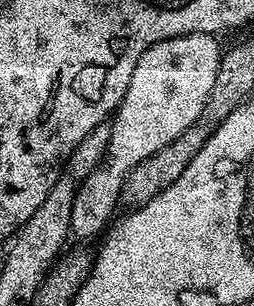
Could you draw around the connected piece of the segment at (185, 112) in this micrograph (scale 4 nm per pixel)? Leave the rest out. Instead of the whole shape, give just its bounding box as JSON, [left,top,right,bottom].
[70,32,222,240]

